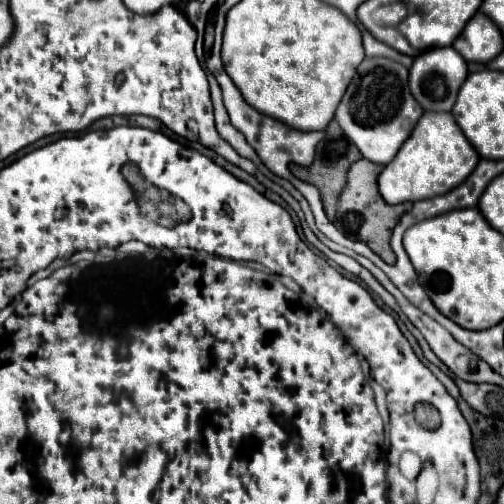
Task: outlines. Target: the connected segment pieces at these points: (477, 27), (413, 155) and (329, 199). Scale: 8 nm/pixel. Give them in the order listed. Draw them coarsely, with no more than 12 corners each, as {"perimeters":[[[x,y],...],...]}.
{"perimeters":[[[477,12],[453,48],[467,62],[487,64],[503,36]],[[425,112],[379,176],[387,204],[441,196],[479,156]],[[351,144],[343,166],[313,162],[291,172],[319,188],[327,218],[335,218],[337,200],[349,166],[361,158]]]}

